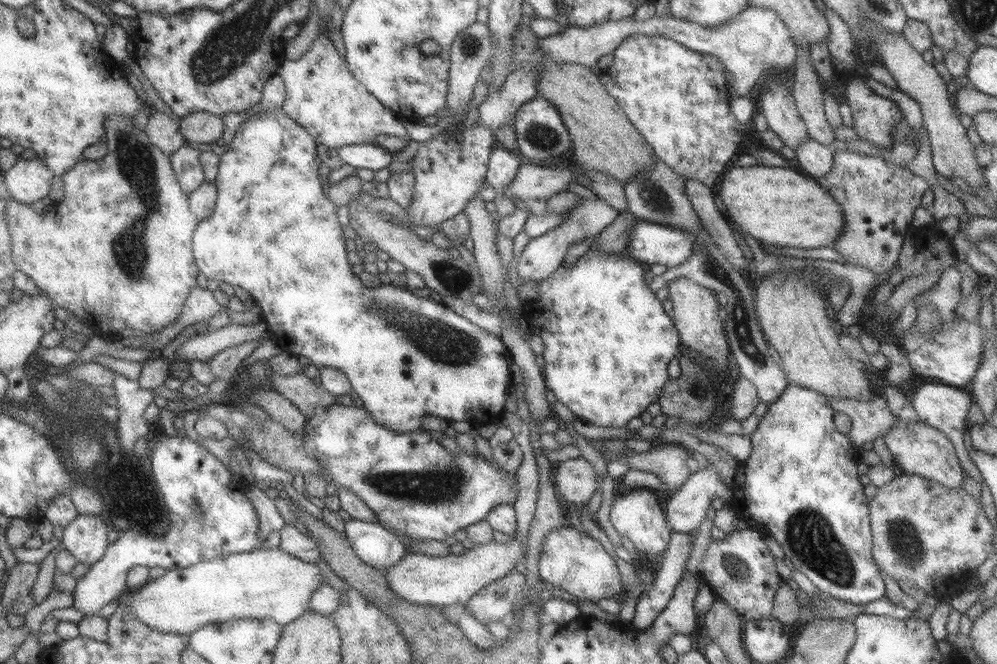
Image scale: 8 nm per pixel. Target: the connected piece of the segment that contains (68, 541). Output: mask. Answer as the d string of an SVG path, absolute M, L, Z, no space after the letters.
M77 514L76 517L62 530L61 541L64 549L70 552L78 563L85 563L88 568L104 556L107 548L107 528L97 515Z

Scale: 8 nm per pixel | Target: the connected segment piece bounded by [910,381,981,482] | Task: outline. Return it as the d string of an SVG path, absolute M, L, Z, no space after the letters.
M937 381L917 382L915 387L910 396L910 403L915 409L917 416L925 424L942 432L951 441L962 470L977 482L981 482L980 472L977 470L974 462L968 457L968 453L963 445L963 432L968 427L966 416L972 403L971 396L965 394L962 388L949 386Z

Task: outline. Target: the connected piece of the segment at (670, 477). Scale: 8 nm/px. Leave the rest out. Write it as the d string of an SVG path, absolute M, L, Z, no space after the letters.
M663 444L660 449L643 453L632 453L627 458L628 468L651 472L665 486L665 495L679 490L690 471L685 460L690 452L680 444Z

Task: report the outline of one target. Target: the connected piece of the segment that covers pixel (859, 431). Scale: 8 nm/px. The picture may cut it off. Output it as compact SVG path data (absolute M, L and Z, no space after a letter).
M877 395L869 400L826 397L826 401L833 411L845 413L851 419L852 425L846 435L856 447L885 436L894 420L898 420L888 409L885 398Z

